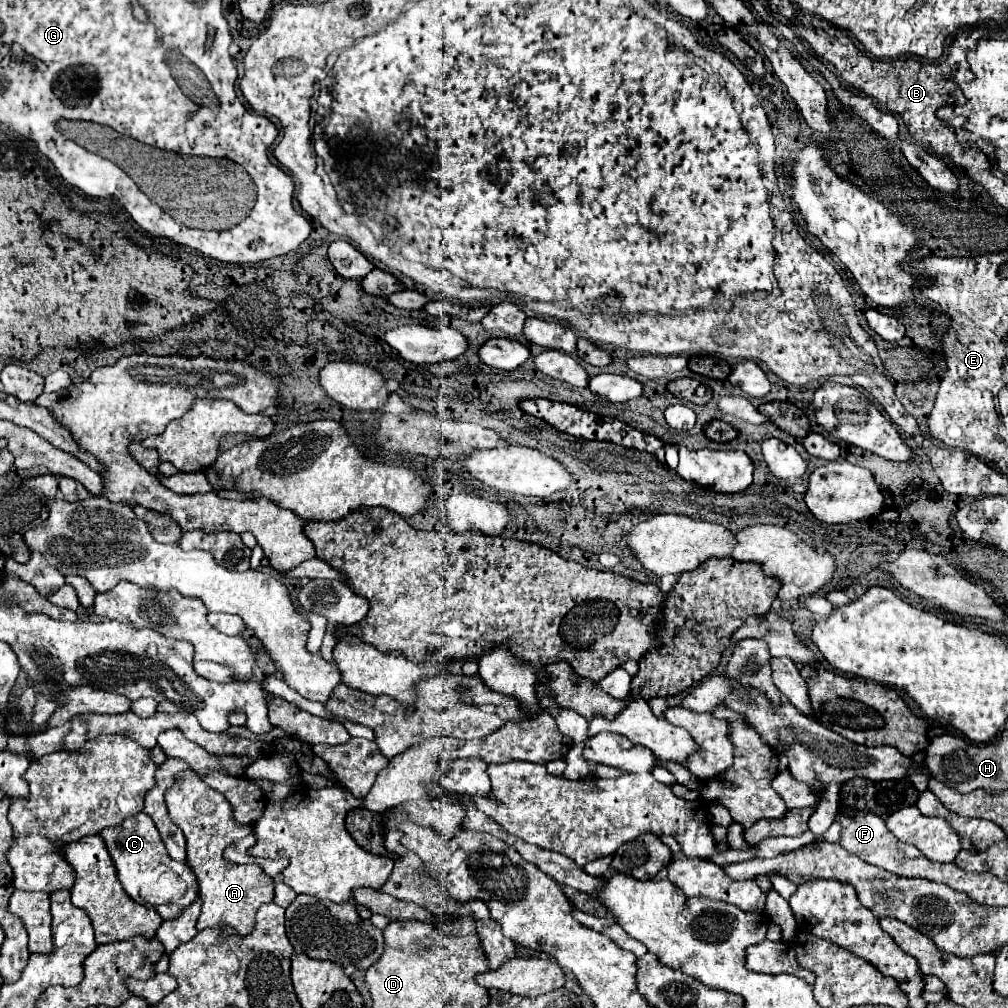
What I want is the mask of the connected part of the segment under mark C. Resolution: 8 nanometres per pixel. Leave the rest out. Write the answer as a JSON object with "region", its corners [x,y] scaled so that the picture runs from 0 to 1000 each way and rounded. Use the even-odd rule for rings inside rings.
{"region":[[[136,807],[132,811],[126,811],[116,820],[102,822],[100,830],[104,832],[108,848],[116,860],[118,874],[130,892],[146,900],[156,900],[162,912],[176,910],[178,904],[193,894],[193,888],[197,886],[195,870],[191,868],[188,858],[176,856],[166,848],[160,828],[150,811],[146,811],[144,807]],[[160,900],[164,900],[166,904],[160,904]]]}

